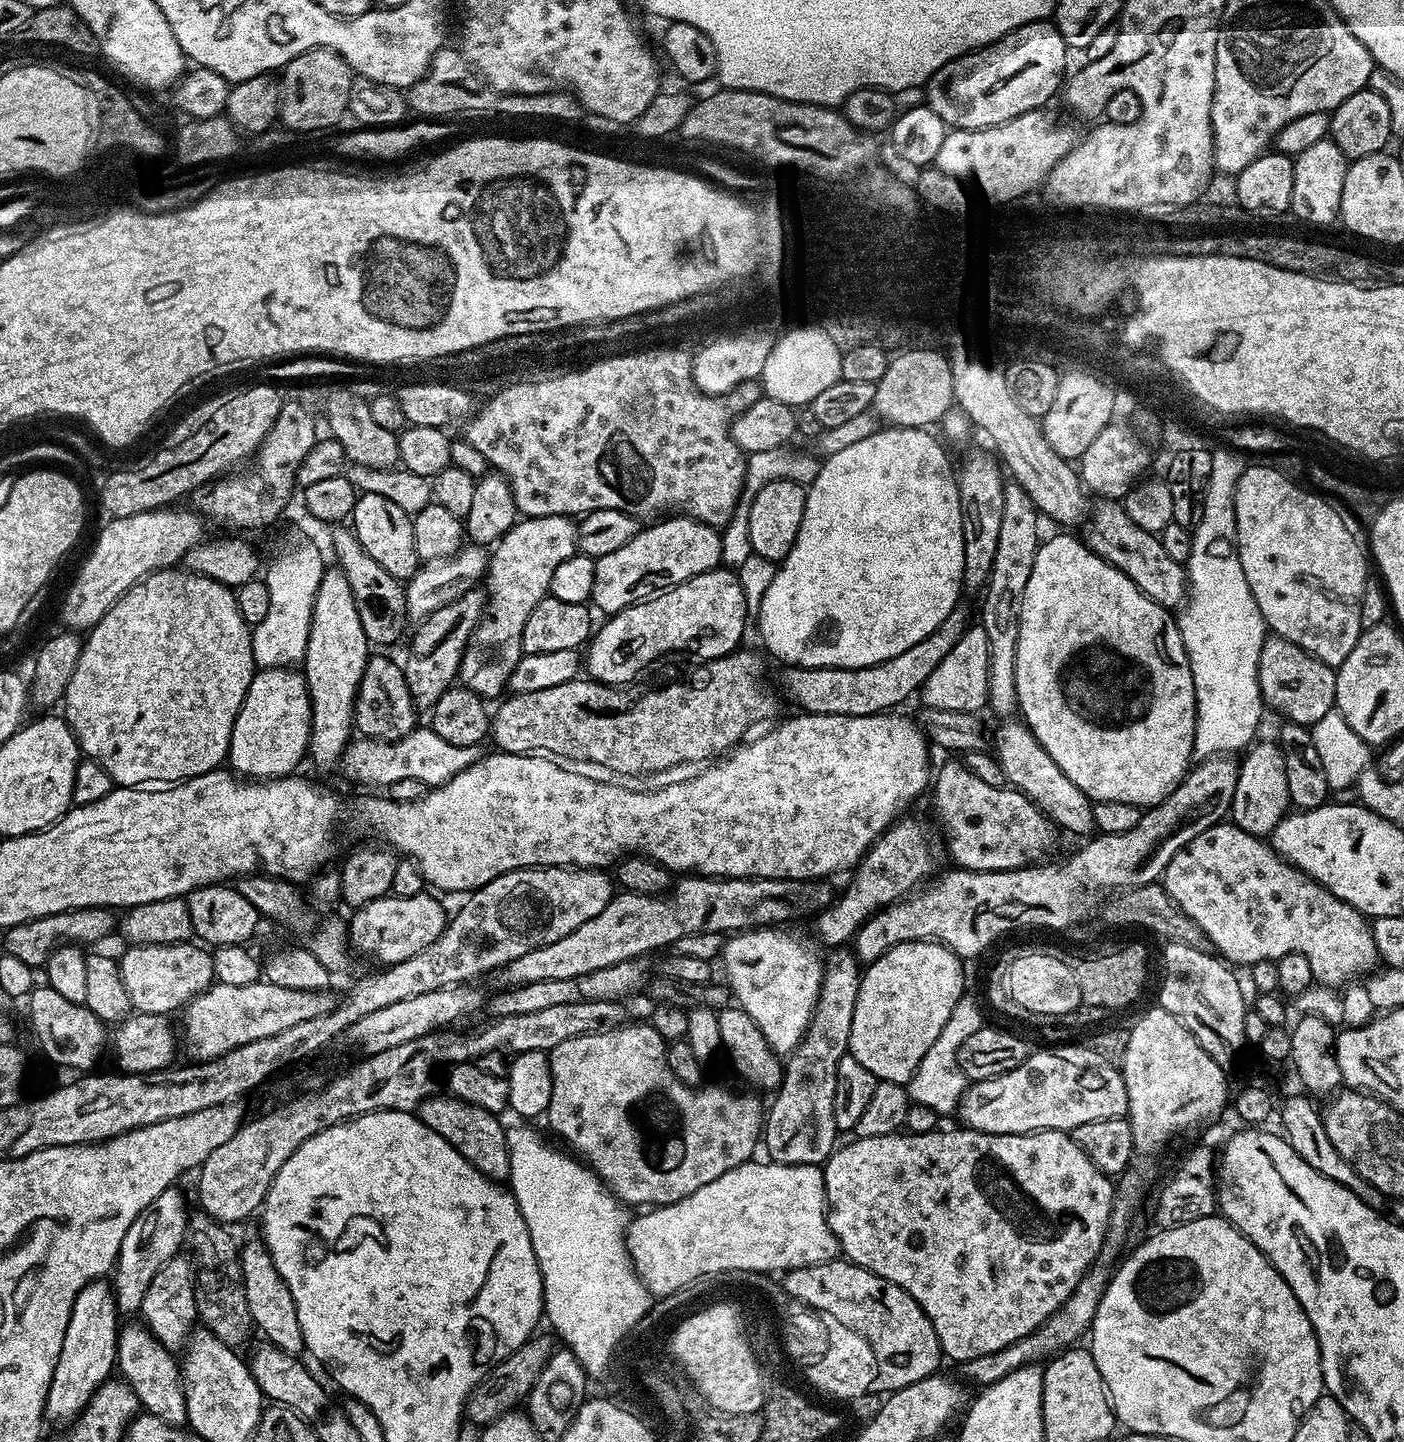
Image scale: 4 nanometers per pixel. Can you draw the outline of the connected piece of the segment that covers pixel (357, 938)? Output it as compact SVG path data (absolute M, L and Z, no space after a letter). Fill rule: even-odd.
M427 891L410 898L389 894L355 909L348 924L351 947L357 953L373 956L380 966L406 962L406 958L414 958L418 950L426 950L426 946L442 934L446 923L443 906L428 895Z

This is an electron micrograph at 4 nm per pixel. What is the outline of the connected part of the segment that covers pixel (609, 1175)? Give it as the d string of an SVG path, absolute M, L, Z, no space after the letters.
M625 1022L619 1028L609 1032L586 1034L582 1038L570 1038L570 1042L562 1042L562 1046L554 1046L554 1050L548 1057L548 1065L552 1071L552 1093L546 1109L546 1117L548 1116L549 1126L569 1144L567 1147L573 1153L581 1152L581 1154L576 1154L579 1154L583 1163L604 1181L605 1188L621 1204L625 1206L633 1206L632 1204L644 1204L640 1206L677 1204L682 1198L694 1194L694 1190L706 1186L706 1182L714 1182L718 1178L722 1178L722 1174L726 1174L726 1170L734 1170L739 1164L749 1163L753 1159L752 1151L758 1148L762 1140L766 1112L762 1104L760 1108L760 1100L756 1096L743 1096L740 1092L728 1093L726 1089L719 1088L716 1084L706 1085L707 1083L705 1083L700 1087L683 1084L670 1070L670 1066L666 1062L666 1042L660 1037L658 1030L654 1030L651 1023L648 1022L644 1022L644 1024L632 1023Z

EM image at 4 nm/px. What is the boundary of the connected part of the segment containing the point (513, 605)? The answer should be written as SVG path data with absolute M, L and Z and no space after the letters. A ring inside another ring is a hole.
M530 516L517 519L502 539L497 540L488 557L486 573L487 600L484 615L476 623L476 629L468 640L466 650L460 663L459 683L474 694L485 698L499 697L500 691L508 688L510 676L524 655L522 646L522 630L526 626L526 618L530 618L530 610L538 606L538 602L549 595L550 578L554 578L554 570L568 556L577 555L576 530L578 524L571 516Z

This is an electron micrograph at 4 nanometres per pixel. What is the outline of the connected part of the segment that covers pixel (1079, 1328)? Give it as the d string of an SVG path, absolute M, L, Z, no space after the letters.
M1134 1158L1126 1166L1126 1170L1120 1176L1115 1177L1112 1190L1112 1209L1110 1210L1110 1222L1106 1226L1104 1241L1100 1247L1099 1262L1093 1263L1088 1272L1078 1282L1078 1286L1066 1298L1063 1306L1055 1312L1045 1324L1038 1326L1026 1338L1018 1338L1010 1346L998 1350L994 1354L981 1354L978 1358L970 1358L959 1365L961 1381L973 1380L977 1386L987 1386L1006 1378L1006 1374L1014 1374L1014 1370L1025 1368L1028 1364L1040 1364L1052 1359L1053 1356L1073 1347L1080 1335L1087 1333L1092 1326L1092 1319L1098 1310L1098 1302L1102 1302L1102 1294L1108 1289L1108 1282L1112 1279L1113 1269L1104 1264L1115 1265L1121 1259L1125 1251L1124 1243L1128 1240L1128 1231L1132 1228L1132 1219L1148 1192L1148 1183L1155 1178L1156 1172L1148 1158Z

